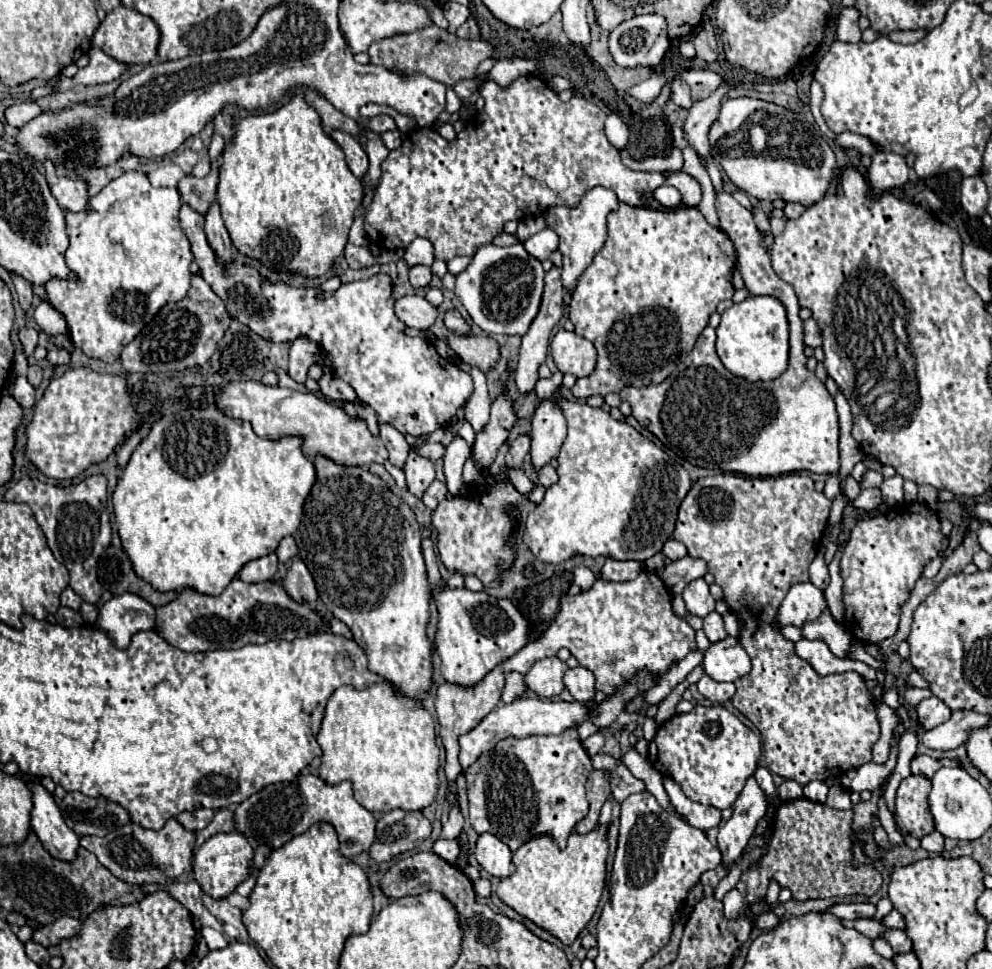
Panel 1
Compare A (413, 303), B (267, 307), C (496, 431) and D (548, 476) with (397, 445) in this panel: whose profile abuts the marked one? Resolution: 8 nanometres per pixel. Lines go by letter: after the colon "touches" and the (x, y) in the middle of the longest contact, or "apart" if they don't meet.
A: apart
B: touches (393, 425)
C: apart
D: apart

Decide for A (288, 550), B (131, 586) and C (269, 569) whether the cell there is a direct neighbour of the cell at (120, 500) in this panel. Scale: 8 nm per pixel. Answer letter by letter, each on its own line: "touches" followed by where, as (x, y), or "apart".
A: touches (281, 540)
B: touches (143, 578)
C: touches (252, 559)

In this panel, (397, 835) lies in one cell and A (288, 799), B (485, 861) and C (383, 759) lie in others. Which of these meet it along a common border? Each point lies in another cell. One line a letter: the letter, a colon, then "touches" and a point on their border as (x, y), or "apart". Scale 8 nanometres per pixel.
A: touches (374, 832)
B: apart
C: touches (398, 808)

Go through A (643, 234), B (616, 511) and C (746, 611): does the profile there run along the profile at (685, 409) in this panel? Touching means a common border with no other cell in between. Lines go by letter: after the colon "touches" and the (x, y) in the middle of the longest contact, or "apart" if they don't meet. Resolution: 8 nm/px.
A: touches (672, 371)
B: touches (670, 453)
C: touches (765, 476)

